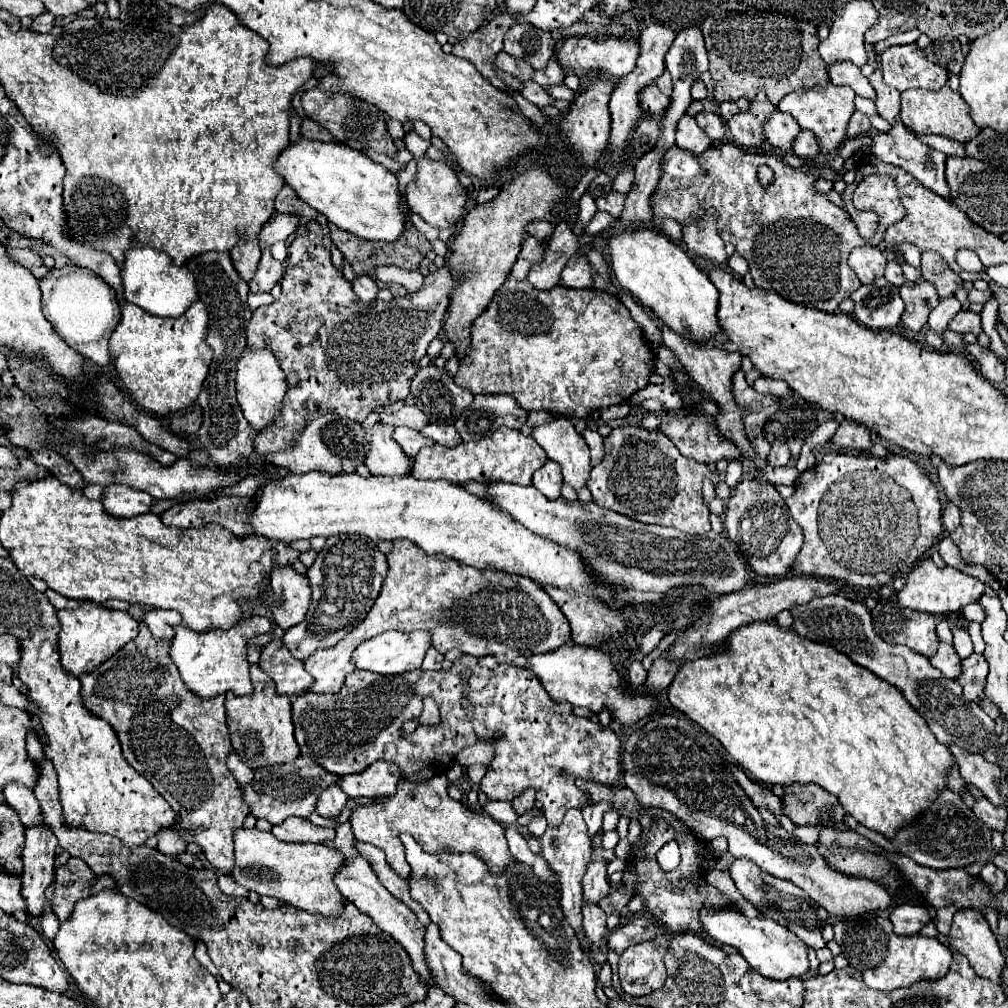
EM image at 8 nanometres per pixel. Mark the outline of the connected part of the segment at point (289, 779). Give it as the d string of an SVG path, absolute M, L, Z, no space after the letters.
M299 756L293 762L269 764L269 766L257 768L253 782L247 786L241 786L241 794L255 818L265 818L271 824L281 824L289 816L307 818L309 814L313 814L317 794L321 794L325 786L335 782L337 782L335 774L321 770L321 766L317 766L317 762L313 762L311 758Z

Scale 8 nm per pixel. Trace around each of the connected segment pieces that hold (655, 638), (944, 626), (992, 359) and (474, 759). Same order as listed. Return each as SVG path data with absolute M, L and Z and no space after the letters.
M651 628L649 632L643 634L643 638L641 638L641 642L639 642L639 650L641 650L643 654L649 654L649 652L659 644L661 638L663 638L663 628Z
M947 616L939 618L939 622L937 622L937 636L939 636L941 642L949 642L951 644L951 640L953 640L953 636L951 636L951 622L949 622Z
M967 344L965 352L973 358L983 378L987 378L991 384L1001 384L1005 380L1005 364L997 360L997 356L979 344Z
M473 746L469 750L463 750L461 756L457 756L457 762L463 768L469 766L489 766L489 762L493 760L493 750L489 750L489 746Z

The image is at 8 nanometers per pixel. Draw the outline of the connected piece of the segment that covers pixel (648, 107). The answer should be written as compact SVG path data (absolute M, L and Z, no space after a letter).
M647 86L643 92L641 92L641 108L645 112L651 112L651 114L657 114L657 116L663 116L665 110L669 108L671 104L671 98L669 96L663 96L657 86Z

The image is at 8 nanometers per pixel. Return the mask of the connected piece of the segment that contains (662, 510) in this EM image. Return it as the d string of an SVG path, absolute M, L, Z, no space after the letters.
M639 426L615 428L605 438L605 448L607 456L591 470L587 480L593 502L609 510L617 510L637 522L671 526L687 534L705 534L711 530L709 508L703 504L701 482L709 476L717 484L719 476L705 464L681 456L663 432Z

